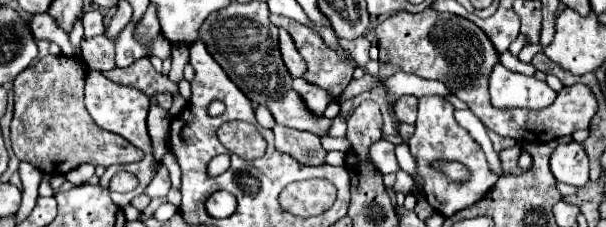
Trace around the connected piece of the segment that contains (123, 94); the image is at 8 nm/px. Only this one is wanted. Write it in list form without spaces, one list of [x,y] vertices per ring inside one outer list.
[[[91,70],[87,74],[87,82],[85,82],[85,106],[87,106],[87,112],[91,114],[91,118],[95,120],[95,124],[107,132],[115,132],[119,136],[123,136],[125,140],[129,140],[131,144],[137,144],[143,152],[145,152],[145,158],[141,162],[135,162],[135,164],[125,164],[125,166],[109,166],[107,172],[101,176],[99,184],[103,188],[109,188],[109,180],[113,178],[115,172],[119,170],[127,170],[127,172],[133,172],[137,178],[139,178],[139,188],[135,188],[133,192],[111,192],[111,200],[119,206],[119,208],[125,208],[135,196],[143,194],[143,190],[147,188],[147,184],[153,180],[153,176],[157,174],[157,168],[161,166],[159,160],[155,160],[153,156],[153,144],[149,140],[149,132],[147,132],[147,110],[149,110],[149,98],[143,94],[143,92],[137,92],[137,88],[125,88],[125,86],[119,86],[119,84],[113,84],[109,78],[105,78],[101,72],[95,72]]]

